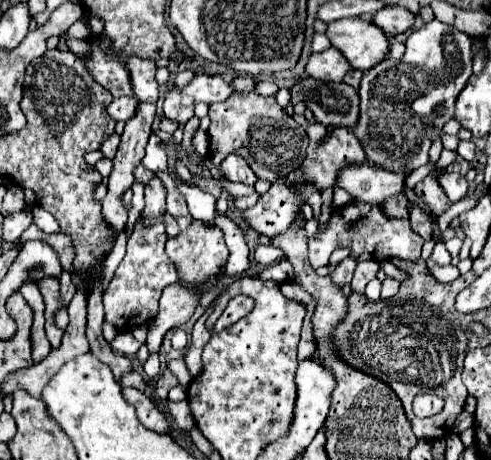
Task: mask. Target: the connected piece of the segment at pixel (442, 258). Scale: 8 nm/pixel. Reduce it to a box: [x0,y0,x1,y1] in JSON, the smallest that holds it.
[432,243,452,265]

